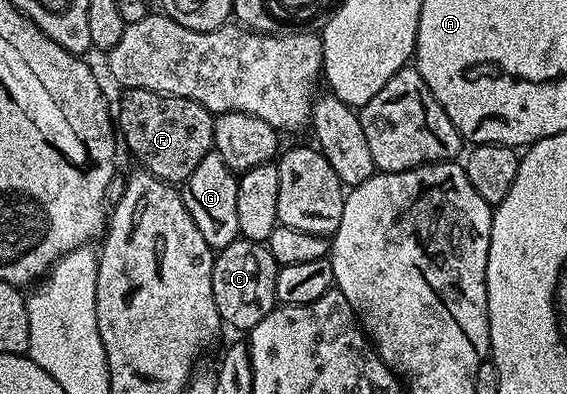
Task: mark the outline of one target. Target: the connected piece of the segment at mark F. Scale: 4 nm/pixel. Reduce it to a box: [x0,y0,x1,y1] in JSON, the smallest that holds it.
[116,88,214,185]

